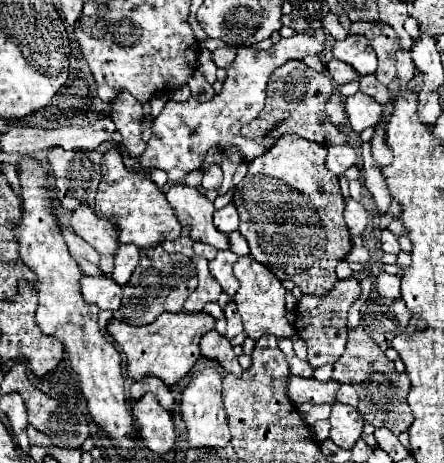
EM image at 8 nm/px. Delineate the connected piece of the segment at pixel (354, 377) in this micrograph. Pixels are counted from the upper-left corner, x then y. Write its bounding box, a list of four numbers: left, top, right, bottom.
[333,326,413,434]

